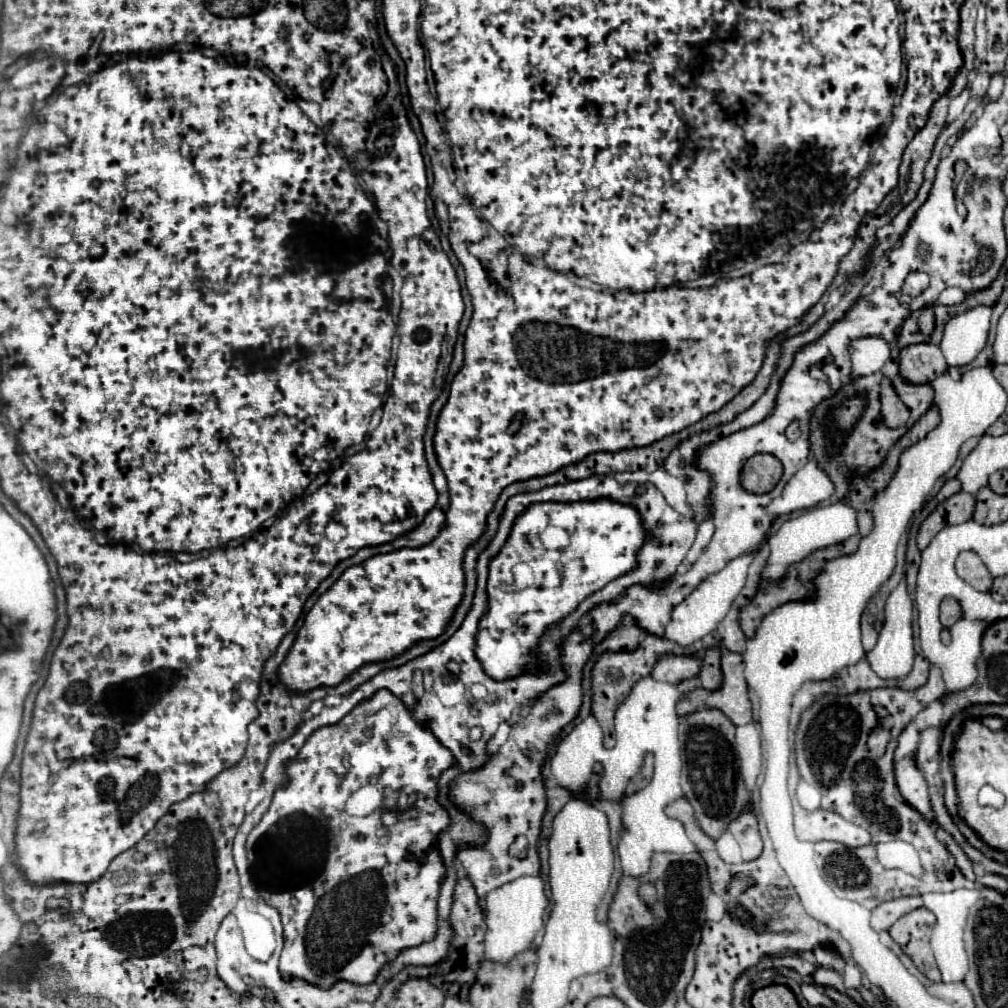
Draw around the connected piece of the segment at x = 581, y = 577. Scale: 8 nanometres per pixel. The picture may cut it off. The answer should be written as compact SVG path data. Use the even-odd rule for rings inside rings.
M601 497L593 501L575 501L575 503L545 501L545 503L527 505L525 511L517 515L505 545L495 557L491 557L491 563L489 563L487 611L479 621L479 629L475 637L475 657L481 663L483 671L495 681L505 681L505 679L519 677L523 673L539 671L543 667L543 659L533 649L539 645L539 639L543 637L547 627L559 623L563 617L575 611L585 597L603 589L609 581L633 571L637 567L637 553L649 537L651 535L645 529L639 511L633 505L619 503L613 499ZM521 561L533 569L535 583L521 591L509 591L507 587L513 585L511 569L515 563L521 563Z

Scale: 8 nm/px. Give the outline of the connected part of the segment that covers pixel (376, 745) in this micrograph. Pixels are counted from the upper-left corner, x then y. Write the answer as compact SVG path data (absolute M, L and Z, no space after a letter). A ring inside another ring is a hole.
M381 689L373 697L361 701L337 725L327 725L313 731L299 755L285 763L289 783L287 787L275 791L269 811L263 815L259 825L253 827L245 843L249 875L265 903L275 907L281 915L285 947L279 959L279 973L283 979L303 979L321 989L329 989L337 981L367 985L373 983L383 965L393 961L403 949L435 939L441 871L445 877L437 835L451 823L449 813L437 801L437 781L439 775L453 765L453 753L443 747L431 729L419 723L403 701L387 689ZM343 763L345 771L341 779L339 773ZM339 781L347 785L341 791ZM367 783L377 785L379 789L387 785L397 787L397 791L401 791L399 799L403 799L405 805L417 801L423 815L417 819L399 821L391 827L381 823L379 813L367 817L347 817L345 801L349 793L345 791L357 791ZM413 793L423 799L411 801L409 797Z

